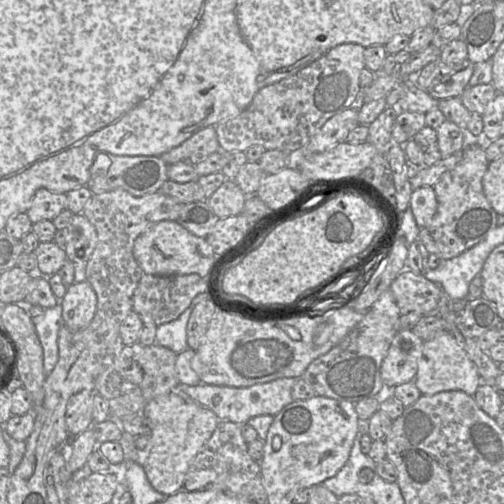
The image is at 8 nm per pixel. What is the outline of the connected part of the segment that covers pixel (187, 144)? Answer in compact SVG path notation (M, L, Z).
M213 125L195 132L179 146L163 153L160 157L168 164L187 162L197 164L212 153L219 151L217 133Z

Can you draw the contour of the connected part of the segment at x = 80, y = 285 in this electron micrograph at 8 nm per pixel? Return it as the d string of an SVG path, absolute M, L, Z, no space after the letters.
M88 281L74 282L60 300L63 325L71 330L87 327L97 307L97 295Z

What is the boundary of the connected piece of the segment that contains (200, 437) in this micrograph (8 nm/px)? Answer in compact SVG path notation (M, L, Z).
M176 389L151 399L145 405L143 414L150 420L151 427L149 443L143 450L143 468L153 488L170 496L183 489L191 462L220 420L213 411Z

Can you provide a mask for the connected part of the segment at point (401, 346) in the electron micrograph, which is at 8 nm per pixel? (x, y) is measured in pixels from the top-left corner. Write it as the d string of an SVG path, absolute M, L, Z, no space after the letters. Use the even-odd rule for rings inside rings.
M399 330L395 334L381 365L385 385L397 386L414 381L423 344L424 340L412 330Z

